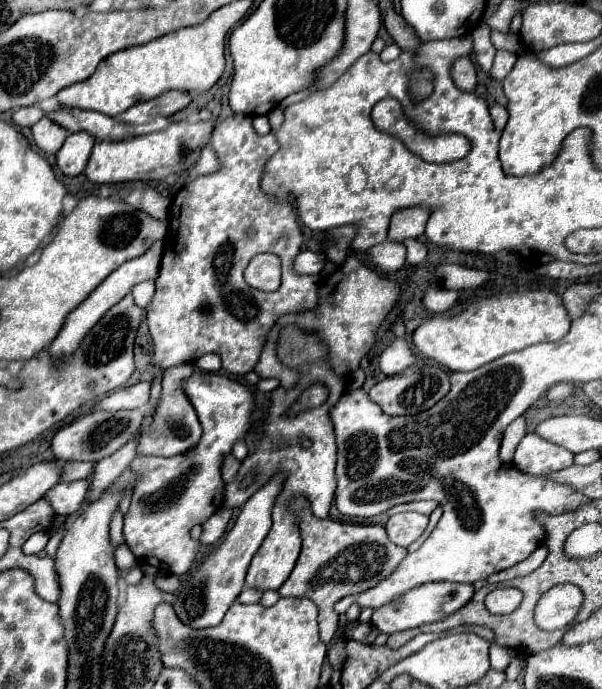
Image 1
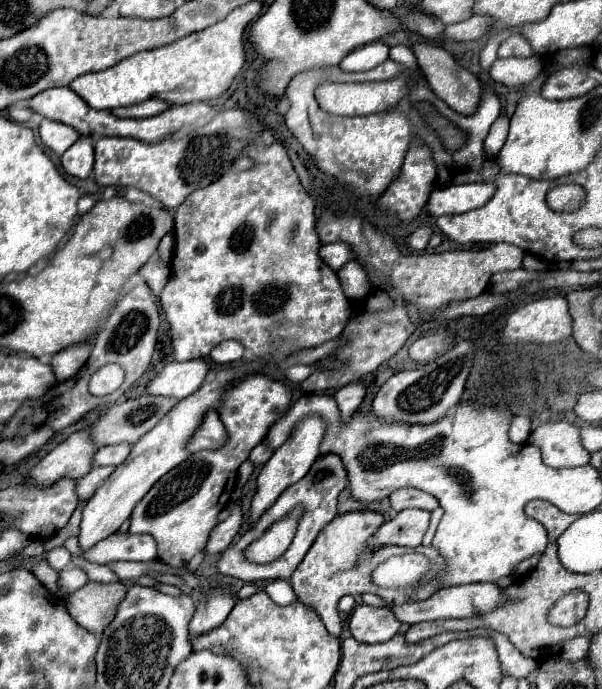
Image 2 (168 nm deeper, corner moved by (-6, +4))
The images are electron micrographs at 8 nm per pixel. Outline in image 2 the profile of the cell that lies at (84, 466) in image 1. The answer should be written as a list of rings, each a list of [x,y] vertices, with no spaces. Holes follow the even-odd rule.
[[[120,443],[120,445],[108,445],[108,447],[102,447],[96,451],[92,463],[94,467],[104,467],[104,465],[120,465],[130,453],[130,445],[126,443]]]

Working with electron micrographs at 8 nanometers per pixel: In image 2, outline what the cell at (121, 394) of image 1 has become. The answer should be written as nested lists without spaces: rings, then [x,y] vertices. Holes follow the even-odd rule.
[[[202,359],[184,361],[184,363],[172,361],[146,385],[146,393],[184,399],[202,385],[206,373],[208,365]]]

